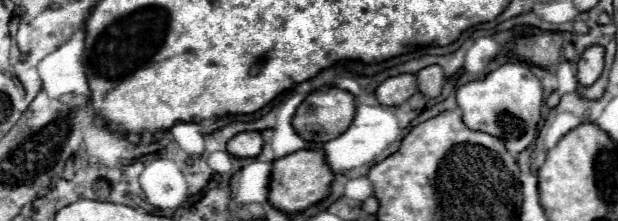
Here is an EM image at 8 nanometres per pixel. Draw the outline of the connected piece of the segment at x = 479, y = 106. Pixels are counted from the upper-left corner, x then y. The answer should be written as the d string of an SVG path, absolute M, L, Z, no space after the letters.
M526 62L504 64L498 70L490 72L484 80L464 84L456 92L456 100L462 110L462 122L470 130L480 130L500 138L502 142L506 142L506 148L512 154L526 150L536 138L536 126L542 108L542 84L530 72Z

